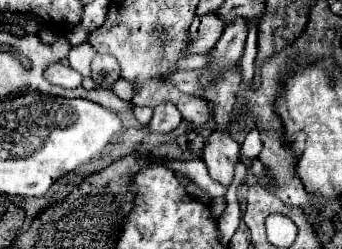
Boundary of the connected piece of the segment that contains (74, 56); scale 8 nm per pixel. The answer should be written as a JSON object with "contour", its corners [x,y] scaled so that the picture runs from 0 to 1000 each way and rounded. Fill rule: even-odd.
{"contour":[[[240,173],[240,181],[205,197],[205,213],[199,213],[199,253],[205,253],[222,285],[234,285],[240,301],[263,301],[263,245],[269,245],[275,213],[281,213],[281,197],[275,197],[269,181]]]}

